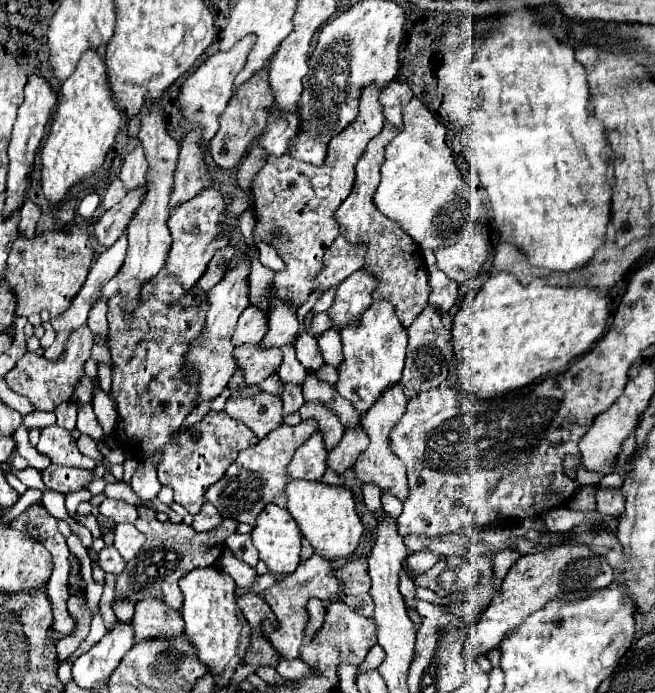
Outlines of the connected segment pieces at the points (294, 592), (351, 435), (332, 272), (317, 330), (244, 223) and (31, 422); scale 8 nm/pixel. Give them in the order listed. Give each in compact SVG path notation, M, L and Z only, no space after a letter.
M311 556L309 560L301 562L299 568L285 576L283 580L279 580L275 586L267 588L263 592L263 600L271 606L271 610L275 612L277 620L279 620L279 630L271 630L267 632L269 634L269 640L271 644L275 646L275 650L285 656L287 660L293 660L297 658L297 652L299 652L299 646L303 644L303 628L309 620L309 614L307 614L307 600L309 598L331 598L331 596L337 596L339 592L339 584L337 584L337 578L335 578L335 570L329 568L331 562L327 560L321 560L321 556Z
M357 428L357 432L345 432L337 448L329 452L327 466L333 468L337 474L343 474L347 468L351 468L357 460L357 456L365 450L367 436L363 434L363 428Z
M339 236L325 252L323 270L317 272L311 292L323 294L329 288L339 286L355 270L361 270L361 252L365 252L365 248L357 248L357 252L353 252L353 248L349 248L349 244Z
M321 312L321 314L317 314L317 316L311 320L311 324L307 326L307 332L309 332L311 336L319 336L319 334L323 334L323 332L329 330L329 328L331 328L329 316L327 316L327 312Z
M251 208L247 212L243 212L243 216L239 220L239 230L241 230L241 236L243 236L245 246L251 246L251 248L257 250L255 238L253 238L253 212L251 212Z
M31 412L23 418L23 426L27 430L43 430L47 426L53 426L55 424L55 412Z

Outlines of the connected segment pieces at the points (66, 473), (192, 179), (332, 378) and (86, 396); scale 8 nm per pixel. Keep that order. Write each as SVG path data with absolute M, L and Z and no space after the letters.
M51 464L43 472L45 486L49 490L55 490L55 492L61 492L61 494L81 490L91 480L93 480L93 472L81 470L81 468L57 468L55 464Z
M189 132L181 144L177 168L173 172L173 190L171 190L171 198L169 198L169 214L173 214L173 210L179 204L191 200L203 188L213 184L209 178L209 172L207 172L209 166L203 158L203 150L199 146L201 146L201 132Z
M321 366L319 370L317 370L317 374L315 374L319 380L325 380L327 384L331 384L331 386L335 386L337 382L339 382L339 374L337 374L337 368L333 368L333 366Z
M89 378L81 380L81 388L77 388L77 396L73 398L73 402L77 406L83 406L83 404L91 402L91 380Z

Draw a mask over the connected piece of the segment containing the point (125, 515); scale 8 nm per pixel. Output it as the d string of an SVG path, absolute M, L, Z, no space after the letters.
M105 498L99 504L99 512L103 516L109 516L115 522L135 522L137 520L137 508L127 504L127 502L121 502L121 500Z

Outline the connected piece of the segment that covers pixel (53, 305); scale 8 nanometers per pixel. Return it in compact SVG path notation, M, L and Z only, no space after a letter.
M73 222L71 232L65 230L57 232L43 232L41 238L25 240L17 238L5 270L5 280L15 294L15 314L29 316L33 312L41 312L43 308L49 310L51 316L61 316L69 306L71 300L81 290L93 260L93 242L85 222Z

